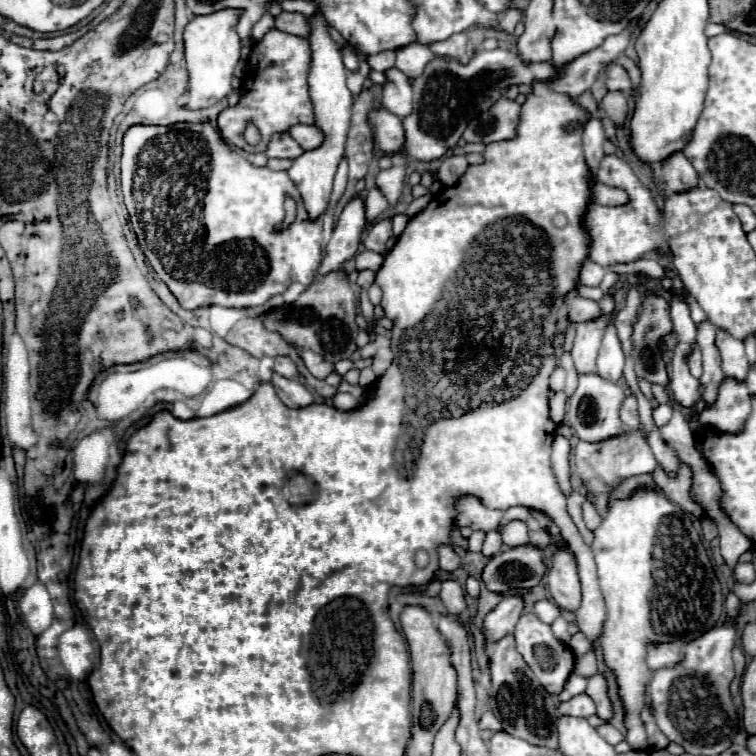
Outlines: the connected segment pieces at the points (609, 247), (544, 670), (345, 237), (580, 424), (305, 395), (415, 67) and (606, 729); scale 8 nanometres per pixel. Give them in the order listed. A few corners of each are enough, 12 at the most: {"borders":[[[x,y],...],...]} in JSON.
{"borders":[[[605,156],[597,180],[631,202],[587,208],[581,226],[601,266],[667,250],[653,192]],[[523,614],[517,650],[547,692],[559,694],[575,654],[551,626]],[[365,200],[343,210],[319,272],[329,274],[359,250]],[[579,374],[563,424],[587,442],[621,434],[625,392]],[[273,374],[281,402],[289,408],[305,408],[315,402],[299,380]],[[413,42],[397,50],[395,68],[417,78],[435,54]],[[611,724],[599,726],[599,734],[609,744],[619,744],[623,734]]]}

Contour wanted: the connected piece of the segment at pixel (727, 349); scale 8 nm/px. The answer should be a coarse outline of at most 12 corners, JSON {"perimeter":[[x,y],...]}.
{"perimeter":[[721,330],[717,346],[725,376],[747,376],[743,340]]}

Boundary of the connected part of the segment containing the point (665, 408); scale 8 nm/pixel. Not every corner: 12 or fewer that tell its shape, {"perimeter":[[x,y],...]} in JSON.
{"perimeter":[[661,404],[655,412],[655,424],[665,426],[671,416],[673,408],[669,404]]}

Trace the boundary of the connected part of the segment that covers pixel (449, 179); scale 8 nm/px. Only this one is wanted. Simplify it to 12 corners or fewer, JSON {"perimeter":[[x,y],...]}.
{"perimeter":[[447,156],[439,168],[443,186],[455,186],[467,172],[465,156]]}

